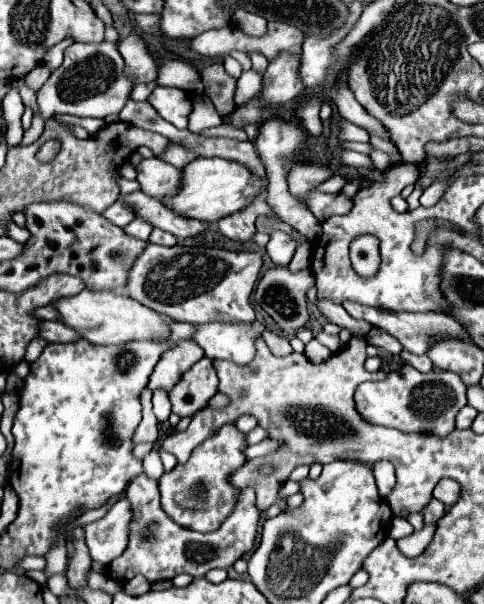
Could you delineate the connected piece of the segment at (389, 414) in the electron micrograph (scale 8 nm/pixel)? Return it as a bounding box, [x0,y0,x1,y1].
[355,365,463,437]

